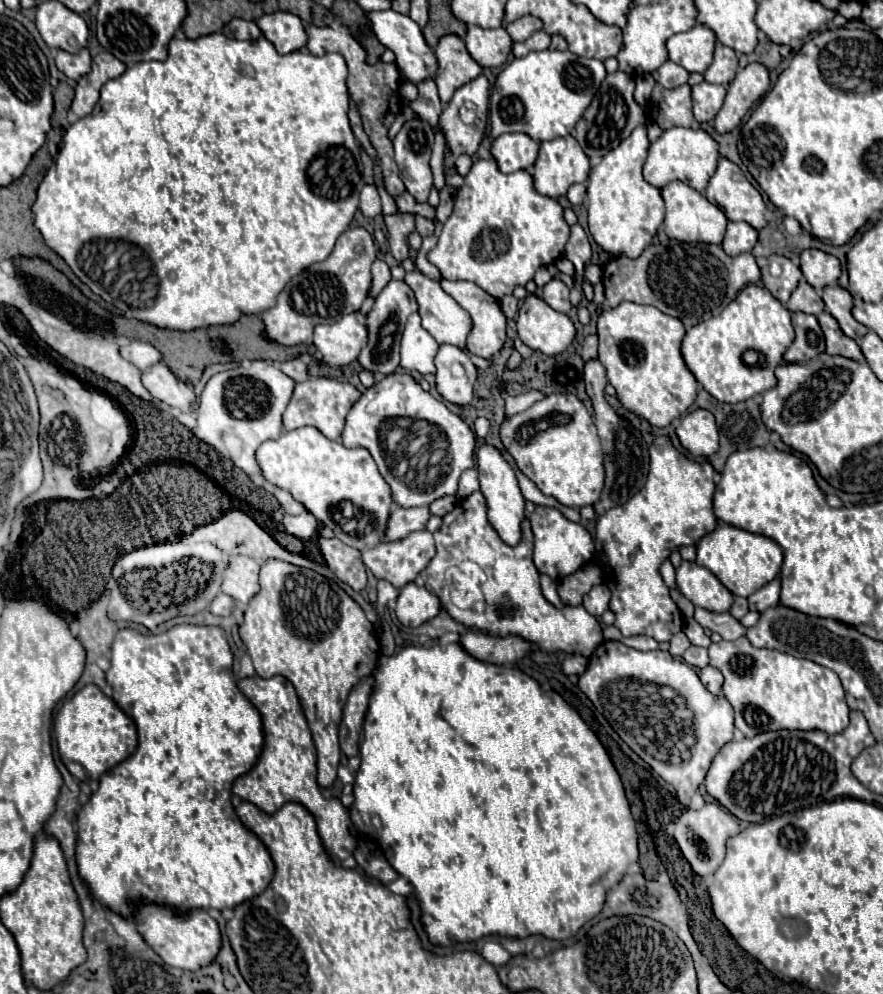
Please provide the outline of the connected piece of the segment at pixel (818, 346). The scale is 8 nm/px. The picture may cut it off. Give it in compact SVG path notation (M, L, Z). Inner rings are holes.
M794 312L792 326L794 326L796 338L790 344L790 348L784 352L786 362L806 362L824 352L824 334L818 326L816 316Z

